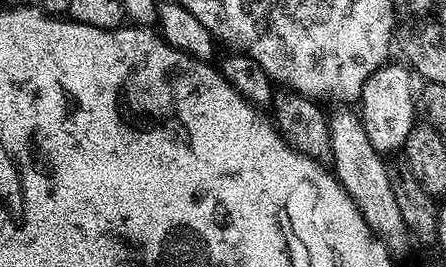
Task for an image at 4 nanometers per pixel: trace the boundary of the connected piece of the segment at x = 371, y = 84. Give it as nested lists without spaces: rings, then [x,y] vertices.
[[[388,62],[375,70],[363,83],[359,98],[359,116],[366,136],[373,149],[382,155],[402,150],[417,117],[415,93],[413,89],[411,91],[412,74],[406,66],[396,63]]]

